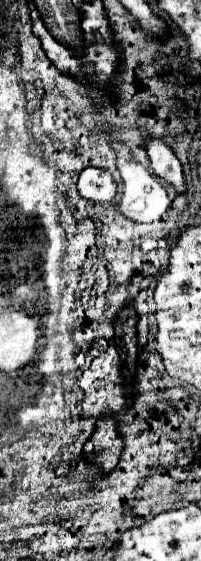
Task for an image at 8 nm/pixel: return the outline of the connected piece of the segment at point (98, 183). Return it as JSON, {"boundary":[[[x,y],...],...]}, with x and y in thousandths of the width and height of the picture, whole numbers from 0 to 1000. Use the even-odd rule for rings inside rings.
{"boundary":[[[428,298],[388,319],[388,340],[448,358],[557,358],[577,348],[577,323],[527,301]]]}

